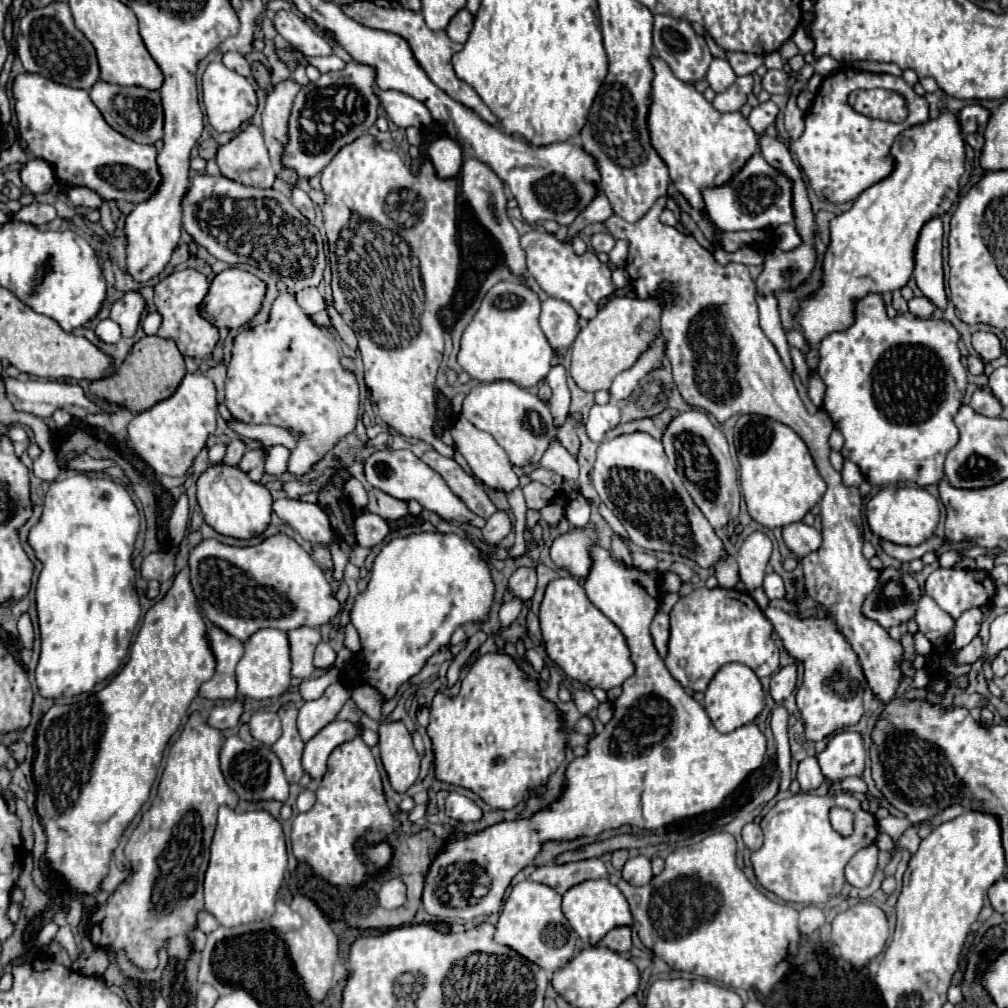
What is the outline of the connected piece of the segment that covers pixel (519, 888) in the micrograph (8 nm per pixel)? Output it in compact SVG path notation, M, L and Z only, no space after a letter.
M523 880L517 886L513 886L513 890L503 906L501 918L497 922L495 942L517 950L521 956L525 956L533 964L541 966L543 970L555 972L573 958L577 934L569 926L569 922L561 910L561 894L557 894L553 888L549 888L545 884L539 884L533 880Z

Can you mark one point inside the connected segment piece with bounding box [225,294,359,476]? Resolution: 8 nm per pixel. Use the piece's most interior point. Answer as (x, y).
(279, 372)

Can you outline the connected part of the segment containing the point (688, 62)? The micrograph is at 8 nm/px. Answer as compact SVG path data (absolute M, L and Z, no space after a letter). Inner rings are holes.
M657 14L655 22L653 22L653 48L655 48L655 54L661 60L665 60L669 64L669 68L673 70L673 74L683 82L703 80L707 74L707 68L713 60L703 36L695 34L689 22L671 18L671 16L663 16L663 14Z

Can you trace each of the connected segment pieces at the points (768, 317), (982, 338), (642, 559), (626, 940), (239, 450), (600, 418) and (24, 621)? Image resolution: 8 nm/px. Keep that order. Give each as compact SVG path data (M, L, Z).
M757 296L757 304L759 304L759 318L761 318L761 328L767 334L767 338L773 342L773 346L777 348L785 368L789 370L789 374L793 374L793 364L791 364L791 356L789 356L789 344L779 320L779 310L777 310L777 298L775 296Z
M977 330L973 332L973 348L977 350L977 354L987 362L995 360L1001 356L1001 342L999 338L993 334L993 332L983 332L983 330Z
M633 552L633 566L641 568L641 570L653 570L657 566L657 560L653 556L649 556L647 552Z
M623 926L623 928L615 928L611 930L605 938L603 938L603 944L611 950L617 950L617 952L629 952L633 942L631 942L631 928Z
M231 440L227 444L227 450L225 450L225 456L223 456L221 464L225 464L225 466L237 466L241 456L243 456L243 452L245 452L245 444L241 440Z
M609 402L605 406L595 404L589 412L589 418L585 422L587 436L593 442L601 442L605 438L605 432L613 430L619 424L619 408L615 402Z
M21 614L19 622L17 622L17 628L19 628L19 638L21 638L23 646L31 648L33 646L33 624L31 624L29 614Z

